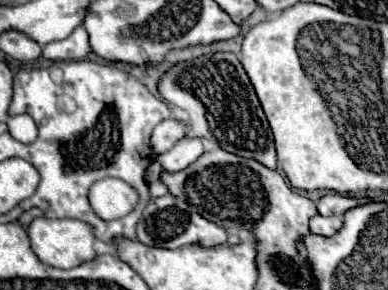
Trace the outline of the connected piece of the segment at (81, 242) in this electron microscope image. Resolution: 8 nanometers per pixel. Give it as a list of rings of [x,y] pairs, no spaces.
[[[37,217],[31,221],[27,235],[31,239],[31,249],[35,255],[49,267],[57,269],[71,269],[95,257],[95,235],[87,223],[79,223],[77,219],[47,219]]]

